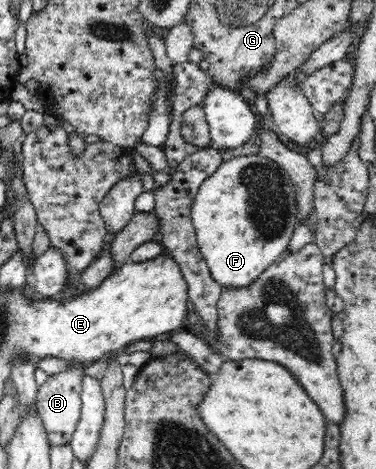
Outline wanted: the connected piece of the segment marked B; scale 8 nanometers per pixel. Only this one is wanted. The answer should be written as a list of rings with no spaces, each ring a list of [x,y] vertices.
[[[72,361],[72,369],[49,376],[37,391],[35,411],[42,422],[50,449],[69,445],[74,437],[76,425],[81,417],[81,377],[85,374],[84,371],[80,363]]]

